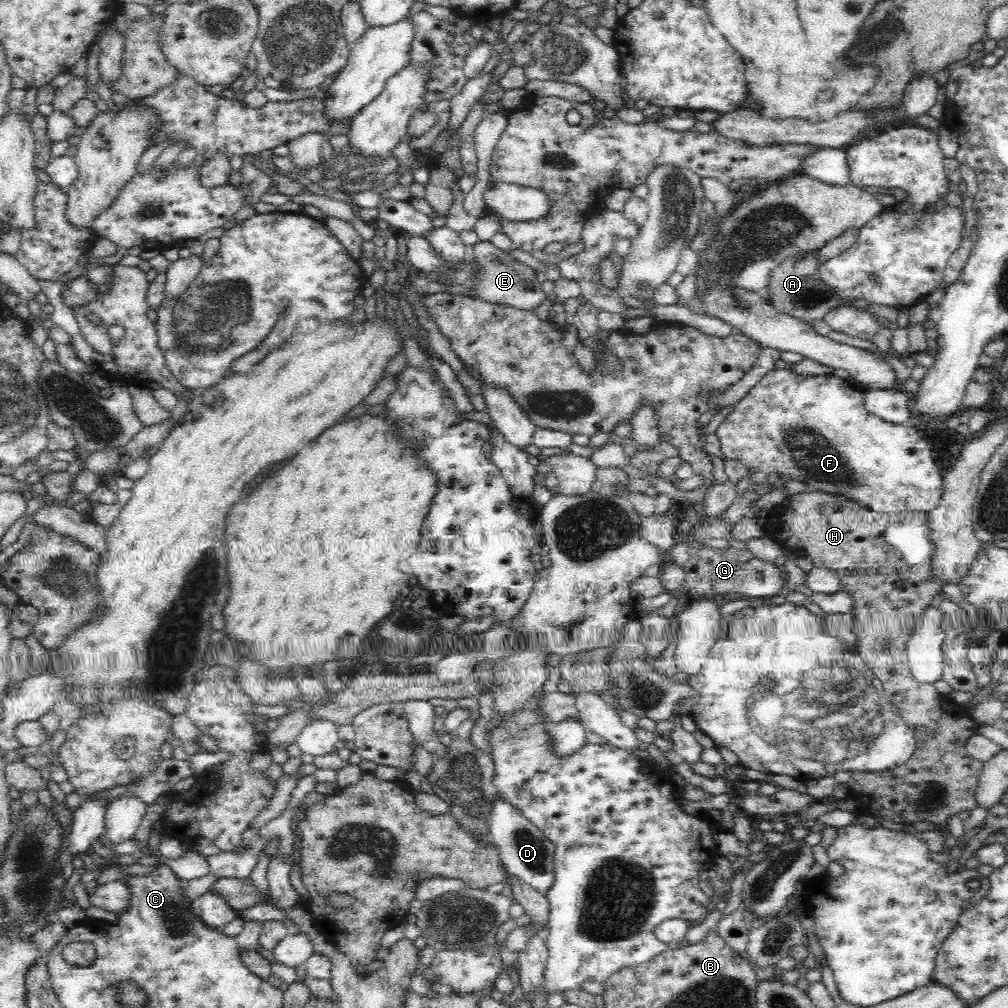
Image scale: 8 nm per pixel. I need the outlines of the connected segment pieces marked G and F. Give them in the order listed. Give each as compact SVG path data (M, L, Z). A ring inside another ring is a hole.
M738 544L726 549L715 549L714 547L708 546L700 550L690 548L688 554L689 558L683 564L683 569L686 577L686 589L691 598L736 592L736 594L742 594L742 596L749 601L750 598L771 598L784 588L784 578L782 578L781 574L782 569L776 567L773 562L759 560L747 548L741 547Z
M771 370L764 375L750 389L742 400L735 403L735 408L732 414L728 414L728 418L720 424L716 436L719 438L721 453L725 459L737 460L745 464L748 468L758 468L759 472L765 474L778 473L786 474L792 480L802 480L806 484L806 492L814 492L820 490L829 492L829 494L839 494L850 500L856 500L861 506L869 508L874 512L902 512L902 510L916 510L929 513L933 508L936 508L940 494L942 493L942 476L930 456L930 447L926 444L926 438L922 434L918 434L913 423L906 425L890 424L884 420L878 419L875 415L868 412L865 407L863 397L863 389L859 390L848 381L844 381L832 375L802 377L802 375L794 375L790 370Z

